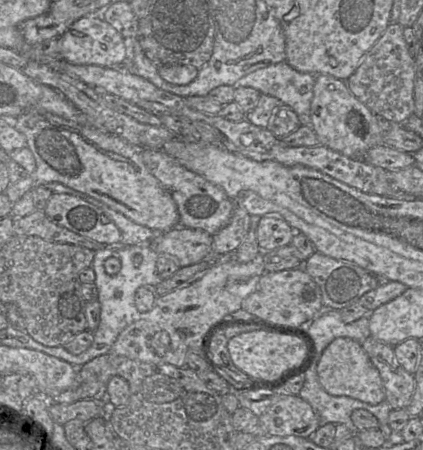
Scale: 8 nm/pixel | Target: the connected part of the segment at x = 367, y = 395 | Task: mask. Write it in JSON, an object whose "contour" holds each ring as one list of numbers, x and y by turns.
{"contour":[[350,338,334,339,318,359,316,372,321,386,330,395,347,396,371,405,385,400,385,389,379,371,361,344]]}

